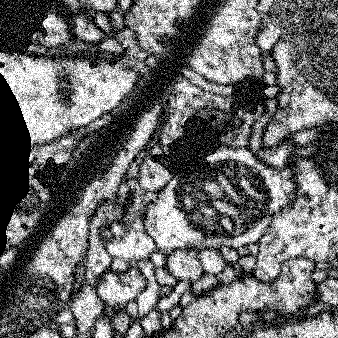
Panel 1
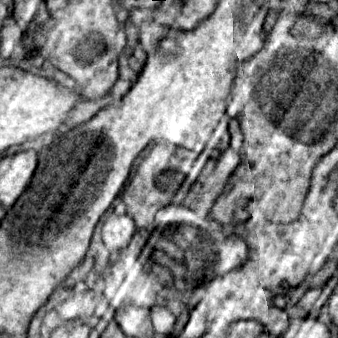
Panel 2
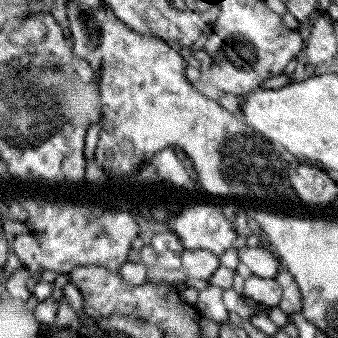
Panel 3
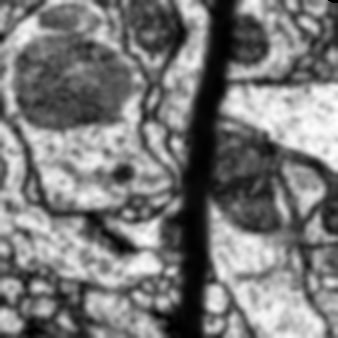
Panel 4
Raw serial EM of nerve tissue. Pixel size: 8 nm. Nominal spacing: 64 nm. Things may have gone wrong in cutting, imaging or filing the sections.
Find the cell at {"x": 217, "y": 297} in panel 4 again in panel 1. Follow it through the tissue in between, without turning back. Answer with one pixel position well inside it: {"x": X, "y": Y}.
{"x": 136, "y": 247}

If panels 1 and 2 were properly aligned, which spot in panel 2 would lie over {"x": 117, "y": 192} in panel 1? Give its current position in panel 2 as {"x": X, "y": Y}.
{"x": 84, "y": 255}

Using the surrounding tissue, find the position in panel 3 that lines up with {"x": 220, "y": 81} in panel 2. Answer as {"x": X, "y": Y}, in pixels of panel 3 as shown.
{"x": 108, "y": 87}

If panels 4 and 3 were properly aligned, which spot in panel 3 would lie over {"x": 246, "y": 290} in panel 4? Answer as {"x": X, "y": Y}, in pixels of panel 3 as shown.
{"x": 297, "y": 249}

